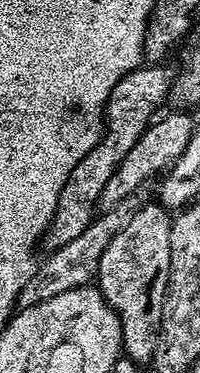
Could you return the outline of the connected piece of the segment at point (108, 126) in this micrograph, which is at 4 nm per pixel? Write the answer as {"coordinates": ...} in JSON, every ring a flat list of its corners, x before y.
{"coordinates":[[141,65,129,75,122,76,118,85,114,85,108,102,104,105,104,130,98,145,94,145,94,149,90,149,90,153,86,153,86,157,82,157,82,161,78,161,78,165,70,169,70,177,66,177,66,185,62,185,58,205,48,222,48,228,44,230,42,247,45,247,45,252,57,251,62,245,74,241,74,237,82,237,84,230,96,218,106,181,110,181,122,157,130,153,134,141,138,141,140,134,150,126,150,120,157,114,156,106,163,99,169,98,174,75,166,68,164,65]]}

